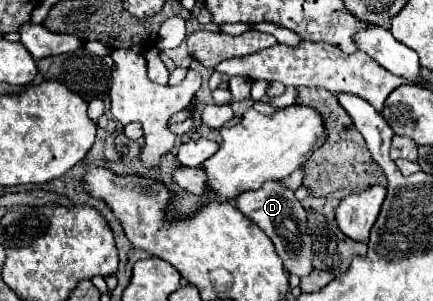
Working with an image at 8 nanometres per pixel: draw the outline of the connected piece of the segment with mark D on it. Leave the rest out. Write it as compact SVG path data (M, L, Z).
M268 180L258 190L242 192L236 198L236 206L246 218L256 222L268 234L268 238L276 246L276 254L280 256L284 268L290 274L296 274L302 278L312 272L312 264L310 264L312 244L310 244L310 236L306 232L306 212L302 208L302 204L296 200L292 190L288 190L280 180Z

